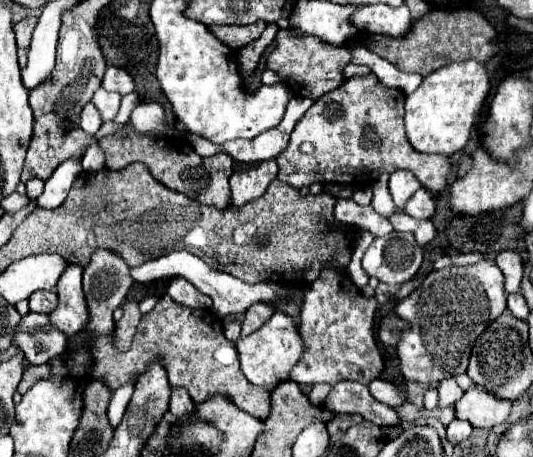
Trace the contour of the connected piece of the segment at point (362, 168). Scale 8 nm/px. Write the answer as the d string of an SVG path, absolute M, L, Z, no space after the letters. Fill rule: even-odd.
M373 73L347 79L339 89L317 99L299 119L289 147L277 159L277 179L295 189L313 183L361 189L371 187L381 173L407 169L425 189L443 193L451 171L449 157L425 155L411 147L403 127L403 103L405 95L399 89L385 87Z

